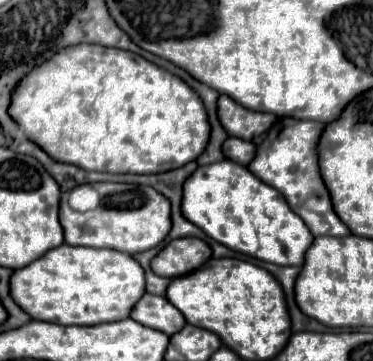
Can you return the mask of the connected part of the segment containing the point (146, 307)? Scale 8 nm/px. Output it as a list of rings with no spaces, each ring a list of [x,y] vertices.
[[[143,294],[139,302],[133,306],[129,318],[149,328],[161,330],[167,336],[175,334],[179,328],[185,326],[183,314],[173,304],[169,304],[163,296],[153,296],[153,294]]]

